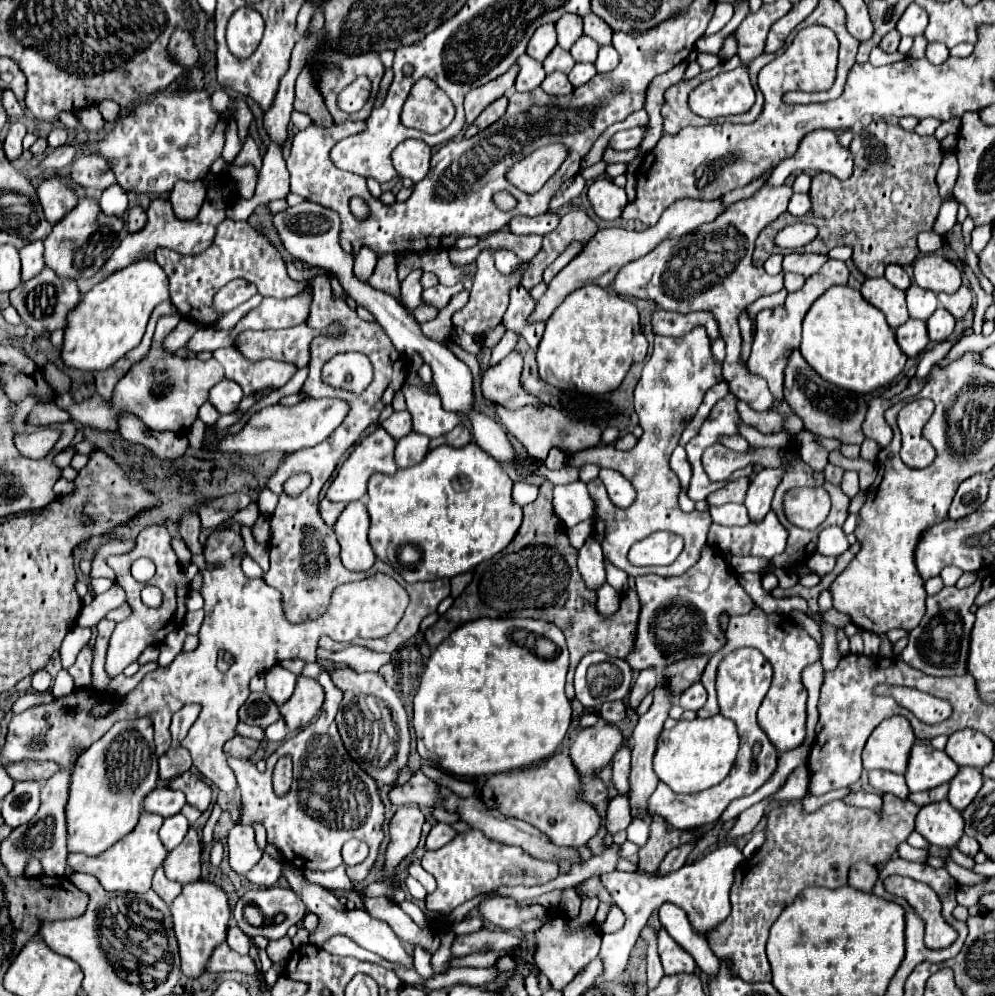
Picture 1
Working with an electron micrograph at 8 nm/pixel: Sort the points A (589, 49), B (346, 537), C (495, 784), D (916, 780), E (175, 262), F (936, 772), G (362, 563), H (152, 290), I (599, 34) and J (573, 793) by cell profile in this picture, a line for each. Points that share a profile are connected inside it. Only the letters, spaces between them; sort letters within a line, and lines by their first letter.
A
B G
C J
D F
E
H
I

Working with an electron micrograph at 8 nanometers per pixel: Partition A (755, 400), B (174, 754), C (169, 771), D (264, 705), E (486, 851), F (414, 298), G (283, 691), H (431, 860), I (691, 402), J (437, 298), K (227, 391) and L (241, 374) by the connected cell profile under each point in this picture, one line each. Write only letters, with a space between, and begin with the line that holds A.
A
B C
D
E H
F
G
I
J
K
L

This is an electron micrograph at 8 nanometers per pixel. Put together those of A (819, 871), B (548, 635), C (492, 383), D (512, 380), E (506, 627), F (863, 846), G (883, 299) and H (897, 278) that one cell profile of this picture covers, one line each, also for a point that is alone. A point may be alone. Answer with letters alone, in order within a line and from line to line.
A F
B E
C D
G
H

